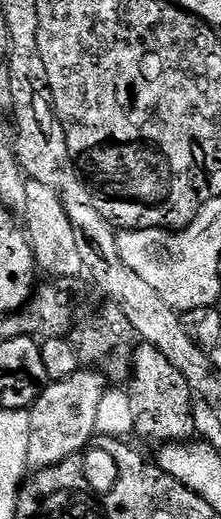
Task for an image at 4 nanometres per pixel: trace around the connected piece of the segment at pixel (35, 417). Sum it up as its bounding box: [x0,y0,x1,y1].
[25,367,107,471]

